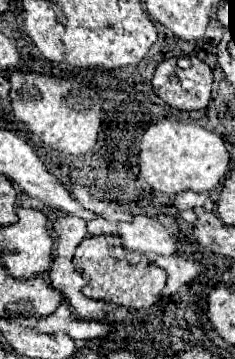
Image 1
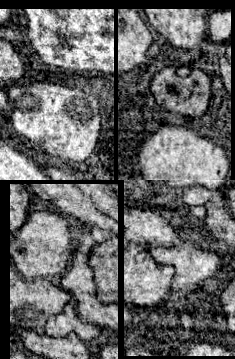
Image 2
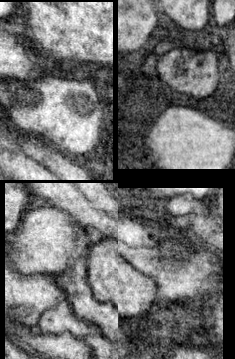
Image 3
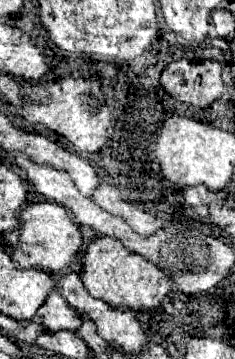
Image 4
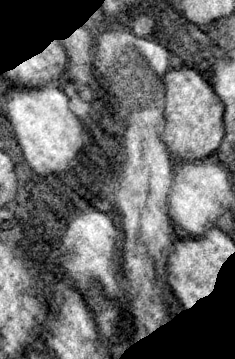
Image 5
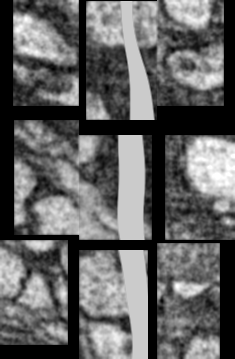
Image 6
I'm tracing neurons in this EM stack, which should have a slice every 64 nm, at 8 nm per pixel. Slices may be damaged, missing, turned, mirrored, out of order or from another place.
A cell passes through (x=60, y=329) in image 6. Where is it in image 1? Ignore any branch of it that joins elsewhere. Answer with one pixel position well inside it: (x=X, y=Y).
(x=28, y=342)

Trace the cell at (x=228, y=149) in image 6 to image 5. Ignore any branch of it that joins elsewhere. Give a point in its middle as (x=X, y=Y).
(x=49, y=133)

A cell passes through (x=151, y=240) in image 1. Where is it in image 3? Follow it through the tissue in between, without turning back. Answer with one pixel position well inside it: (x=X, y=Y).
(x=125, y=230)

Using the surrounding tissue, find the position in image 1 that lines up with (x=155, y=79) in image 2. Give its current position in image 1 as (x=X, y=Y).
(x=160, y=71)

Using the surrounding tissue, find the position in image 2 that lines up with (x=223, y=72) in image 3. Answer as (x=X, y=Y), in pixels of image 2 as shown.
(x=218, y=91)

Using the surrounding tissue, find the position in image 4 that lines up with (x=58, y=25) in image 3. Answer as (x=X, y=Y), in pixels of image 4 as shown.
(x=63, y=23)

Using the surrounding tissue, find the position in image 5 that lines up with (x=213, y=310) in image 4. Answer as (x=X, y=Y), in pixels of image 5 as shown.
(x=164, y=25)

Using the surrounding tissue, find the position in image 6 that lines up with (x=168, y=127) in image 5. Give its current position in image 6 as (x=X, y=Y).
(x=106, y=261)

